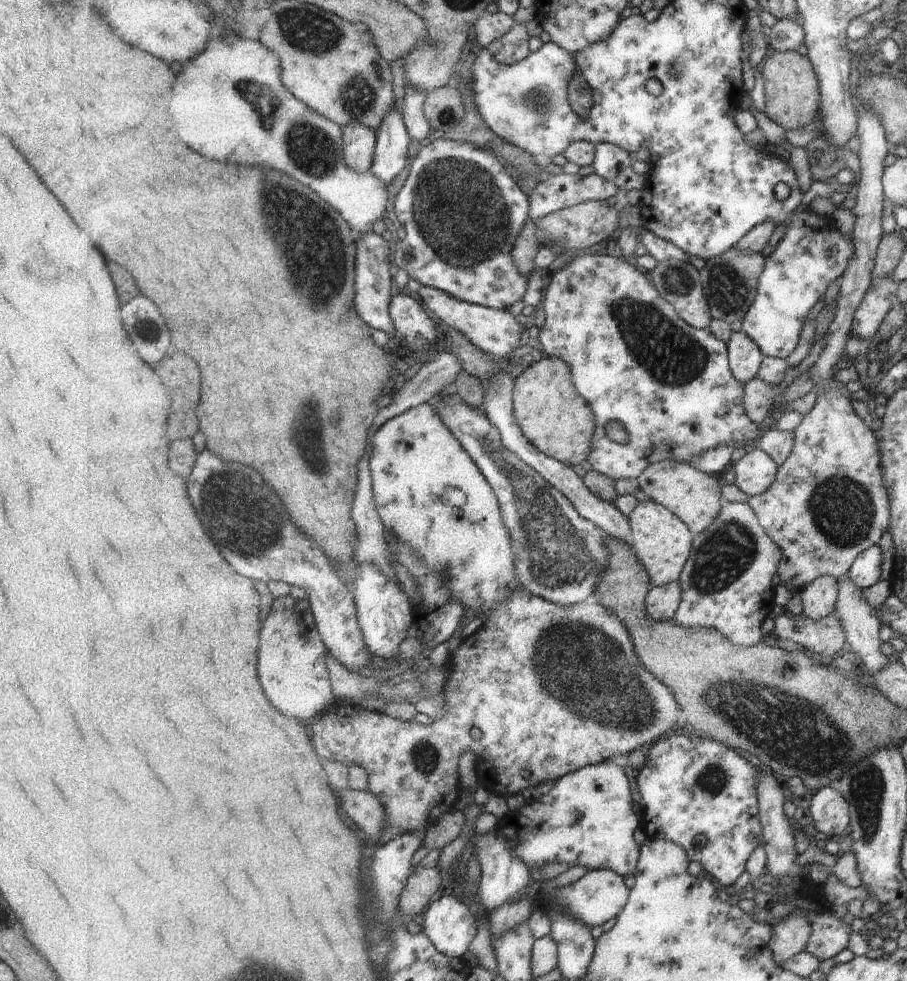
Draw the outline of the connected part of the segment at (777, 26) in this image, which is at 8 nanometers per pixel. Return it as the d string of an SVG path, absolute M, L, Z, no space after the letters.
M793 17L777 20L777 22L766 31L768 43L772 51L782 53L786 53L787 51L797 52L801 46L806 44L804 25Z

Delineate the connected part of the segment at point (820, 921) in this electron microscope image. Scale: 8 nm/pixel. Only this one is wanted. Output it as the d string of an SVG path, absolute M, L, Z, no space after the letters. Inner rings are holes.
M825 906L823 914L808 912L808 919L812 922L813 932L806 950L817 959L822 961L825 958L833 958L845 948L849 948L852 926L837 918L829 907Z

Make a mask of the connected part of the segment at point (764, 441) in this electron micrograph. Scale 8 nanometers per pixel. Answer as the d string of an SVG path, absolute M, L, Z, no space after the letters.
M769 424L765 426L761 438L747 443L746 447L764 450L780 467L789 458L795 441L794 431L781 431Z

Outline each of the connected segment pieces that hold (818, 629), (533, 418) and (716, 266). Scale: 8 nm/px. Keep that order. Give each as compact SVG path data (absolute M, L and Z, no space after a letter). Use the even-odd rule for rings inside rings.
M781 613L775 618L778 638L788 638L801 644L804 650L831 660L847 649L847 639L835 614L814 621L805 615Z
M547 356L531 364L515 379L514 413L525 436L543 454L562 463L575 466L588 460L596 432L596 414L577 390L569 364Z
M729 244L728 249L718 257L710 258L700 270L704 291L712 308L712 318L735 322L744 320L755 302L760 276L764 274L767 258L763 254L738 249Z

